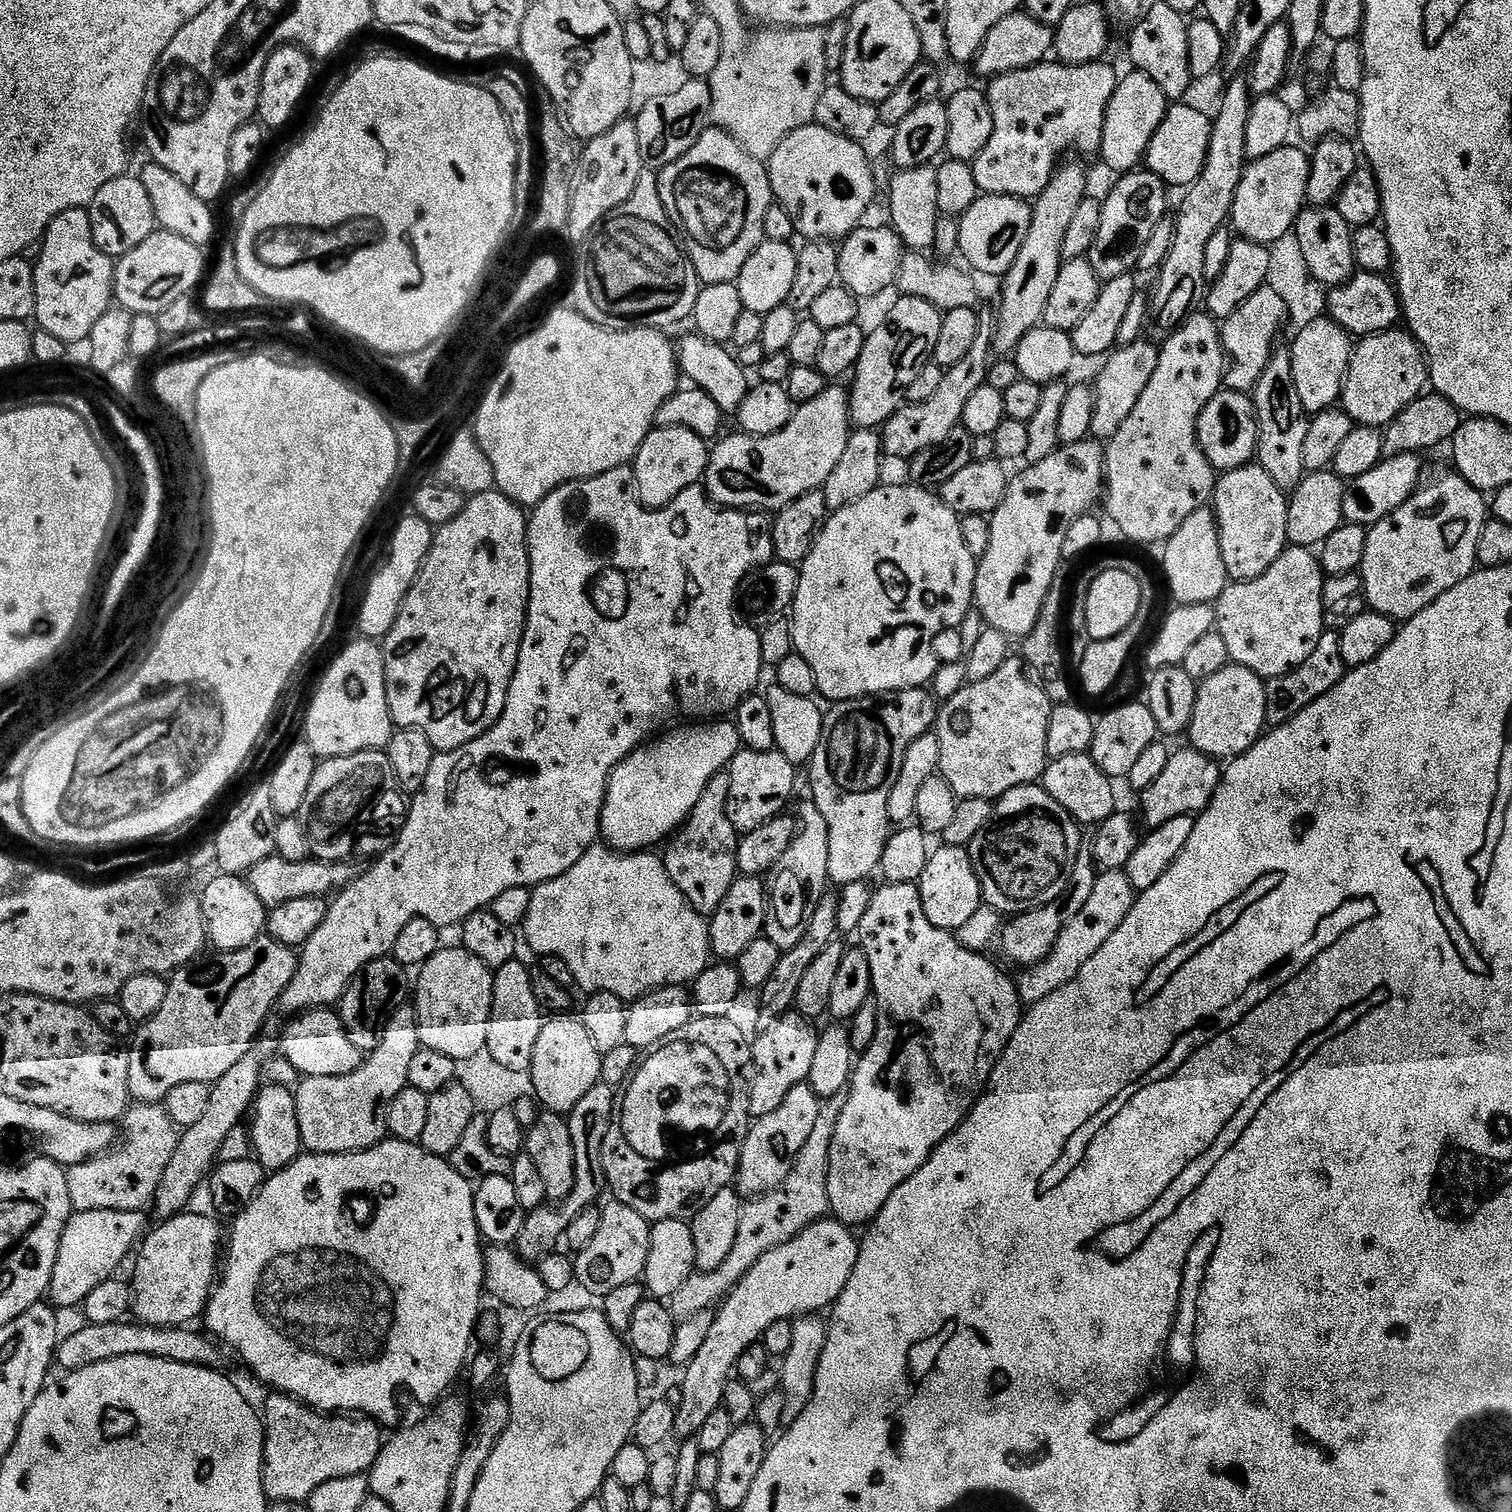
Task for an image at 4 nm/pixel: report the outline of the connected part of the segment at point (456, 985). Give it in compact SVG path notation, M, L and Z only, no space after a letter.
M463 946L441 947L440 951L422 965L416 976L416 1025L423 1047L438 1049L453 1058L463 1058L471 1052L481 1051L488 1039L488 1020L492 1017L492 978L493 969L478 959L473 952Z

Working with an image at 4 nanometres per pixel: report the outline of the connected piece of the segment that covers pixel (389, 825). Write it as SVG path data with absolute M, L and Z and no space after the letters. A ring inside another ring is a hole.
M377 750L321 759L298 819L304 823L308 851L315 859L348 862L356 858L352 856L379 853L379 840L399 836L408 821L409 807L387 751Z

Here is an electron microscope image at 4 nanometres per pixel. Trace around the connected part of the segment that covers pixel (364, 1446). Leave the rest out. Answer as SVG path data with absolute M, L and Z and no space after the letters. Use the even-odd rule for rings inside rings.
M272 1394L262 1407L264 1422L264 1493L269 1501L276 1504L294 1504L307 1502L326 1482L334 1478L350 1478L371 1473L380 1457L382 1439L381 1425L367 1418L349 1418L344 1414L321 1414L306 1404L301 1404L295 1396Z

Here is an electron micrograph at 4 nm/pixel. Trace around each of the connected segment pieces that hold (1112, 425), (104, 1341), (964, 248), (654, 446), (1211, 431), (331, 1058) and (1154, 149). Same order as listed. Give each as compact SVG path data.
M1152 342L1147 343L1128 344L1125 348L1117 347L1103 361L1104 369L1101 370L1096 384L1094 383L1096 401L1094 402L1091 435L1097 441L1111 440L1115 432L1122 426L1122 422L1126 422L1126 418L1130 418L1130 410L1134 410L1134 406L1138 406L1138 398L1142 398L1142 390L1146 390L1160 357L1157 345Z
M121 1322L118 1324L111 1324L110 1326L98 1326L97 1324L88 1324L87 1326L83 1326L84 1328L80 1328L77 1332L72 1332L63 1337L61 1339L57 1349L56 1349L56 1358L55 1363L57 1365L60 1364L64 1367L63 1371L65 1373L69 1372L77 1372L79 1368L85 1368L86 1366L94 1366L98 1362L106 1362L107 1360L113 1360L114 1358L126 1358L127 1356L153 1356L154 1358L162 1358L163 1360L173 1360L174 1362L182 1362L183 1364L199 1364L201 1366L212 1366L217 1362L216 1360L216 1348L217 1345L215 1343L207 1344L206 1341L203 1340L202 1337L199 1336L196 1332L188 1332L192 1330L185 1330L184 1328L151 1328L148 1324L141 1324L139 1322L131 1322L132 1324L128 1324L129 1322Z
M981 195L973 199L970 210L959 217L960 252L967 267L973 273L981 272L984 276L1003 278L1010 270L1014 258L1018 258L1018 250L1022 250L1022 242L1028 233L1030 212L1023 208L1019 199L1010 196Z
M657 428L642 442L636 452L634 471L635 493L641 504L649 510L665 508L682 490L699 485L704 471L708 469L709 445L694 430L685 428Z
M1221 390L1202 410L1196 423L1196 439L1204 457L1211 462L1217 473L1232 472L1255 461L1260 446L1260 423L1256 420L1253 397L1244 392Z
M327 1007L305 1010L289 1020L292 1021L285 1026L284 1033L280 1036L280 1052L300 1071L300 1074L304 1076L336 1076L341 1072L351 1072L360 1065L362 1052L356 1049L356 1044L352 1041L355 1039L344 1027L344 1023L335 1011L329 1010Z
M1176 102L1176 104L1167 109L1164 114L1164 120L1158 126L1158 130L1154 134L1154 138L1148 147L1148 154L1146 157L1147 171L1153 172L1159 180L1162 181L1169 189L1179 190L1187 189L1197 178L1202 174L1204 163L1208 157L1208 147L1210 146L1210 138L1212 137L1213 121L1208 120L1196 108L1191 108L1188 104L1180 104L1184 102Z

